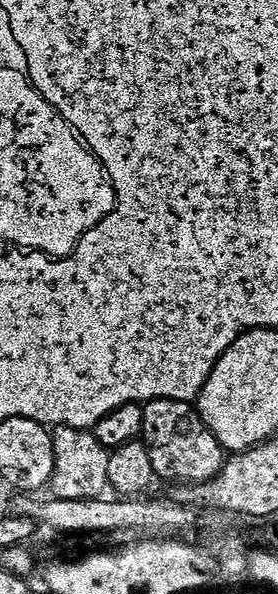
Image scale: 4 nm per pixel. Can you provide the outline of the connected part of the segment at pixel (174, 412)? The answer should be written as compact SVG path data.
M153 399L143 406L142 412L144 425L140 439L146 444L152 469L159 480L171 479L174 485L202 483L220 473L228 458L227 452L199 417L194 403Z

